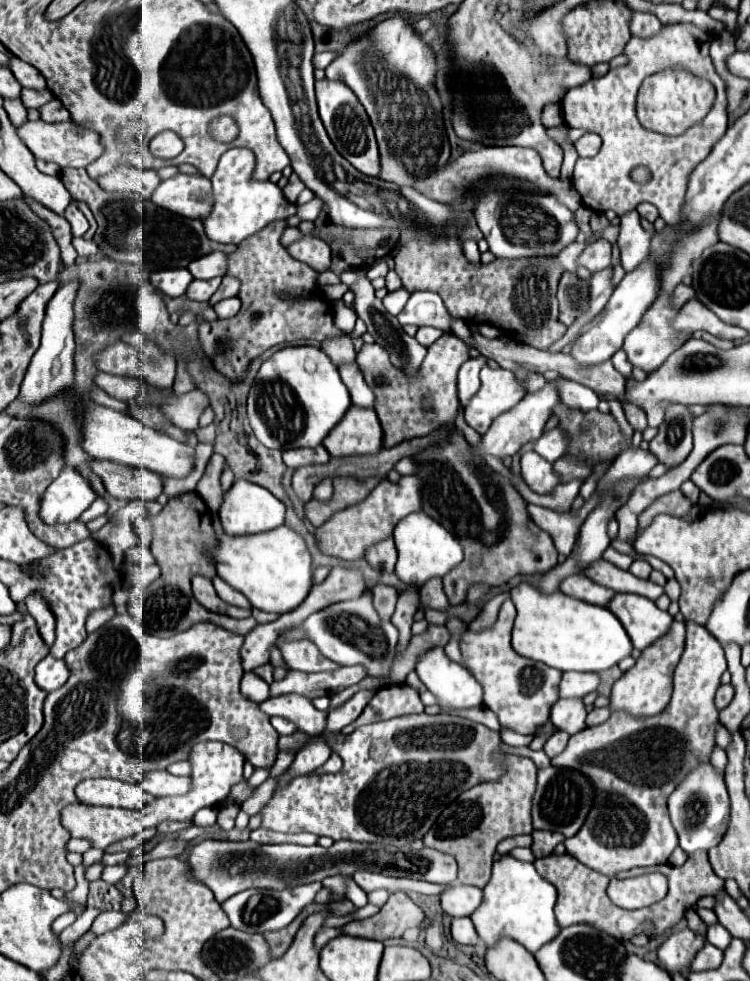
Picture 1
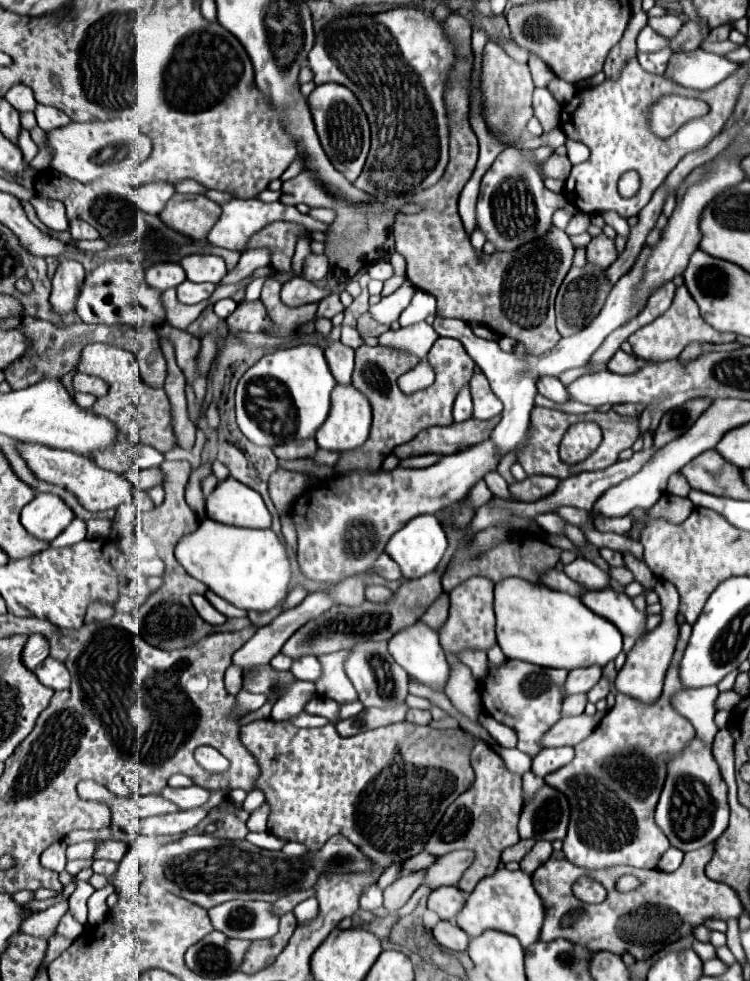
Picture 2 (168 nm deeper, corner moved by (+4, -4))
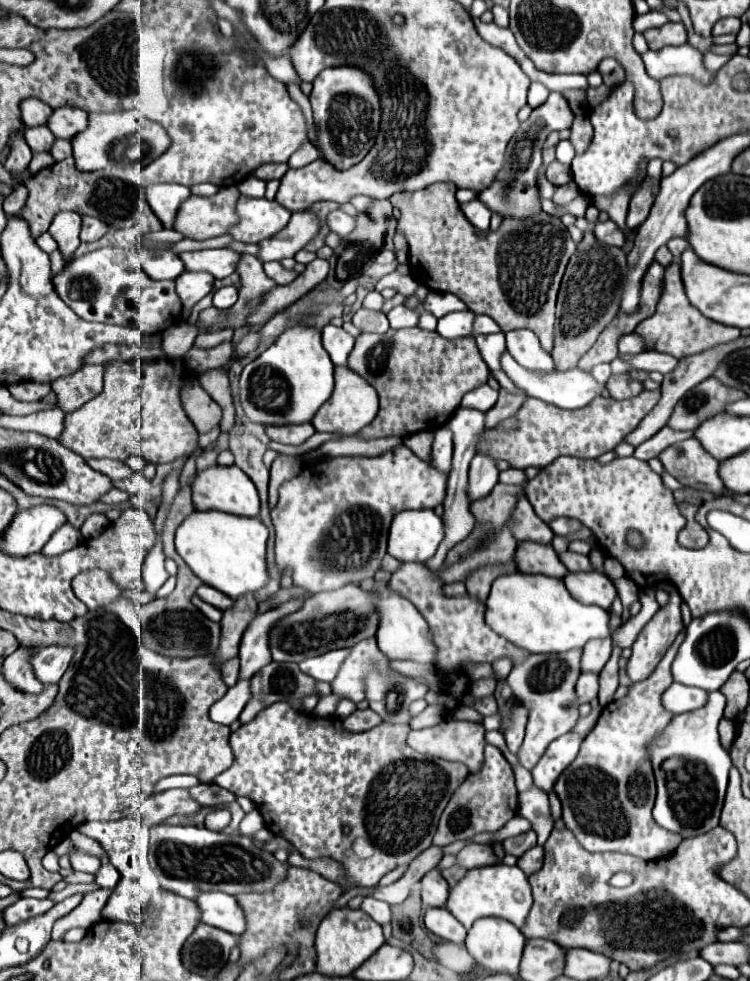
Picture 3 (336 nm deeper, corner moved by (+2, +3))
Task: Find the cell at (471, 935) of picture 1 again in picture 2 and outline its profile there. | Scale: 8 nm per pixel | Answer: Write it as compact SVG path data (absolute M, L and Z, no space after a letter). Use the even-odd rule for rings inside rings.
M441 920L433 926L431 930L433 938L443 946L443 948L449 948L449 950L467 950L467 944L469 944L469 936L455 924L455 922L447 922L447 920Z

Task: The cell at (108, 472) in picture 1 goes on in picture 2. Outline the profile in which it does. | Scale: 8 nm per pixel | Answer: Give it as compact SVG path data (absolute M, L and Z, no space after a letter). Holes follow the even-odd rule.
M15 442L15 448L35 478L49 484L63 486L89 512L101 512L101 510L117 508L121 502L131 502L131 494L135 488L121 474L103 470L81 454L69 452L69 450L57 450L57 448L49 448L49 446L33 444L33 442Z

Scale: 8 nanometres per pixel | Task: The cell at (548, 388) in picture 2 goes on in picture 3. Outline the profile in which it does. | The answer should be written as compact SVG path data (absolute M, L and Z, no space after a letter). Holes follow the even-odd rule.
M519 329L519 331L509 331L505 335L507 335L507 351L519 365L531 371L543 371L543 373L555 371L551 355L541 349L535 333L531 333L529 329Z

